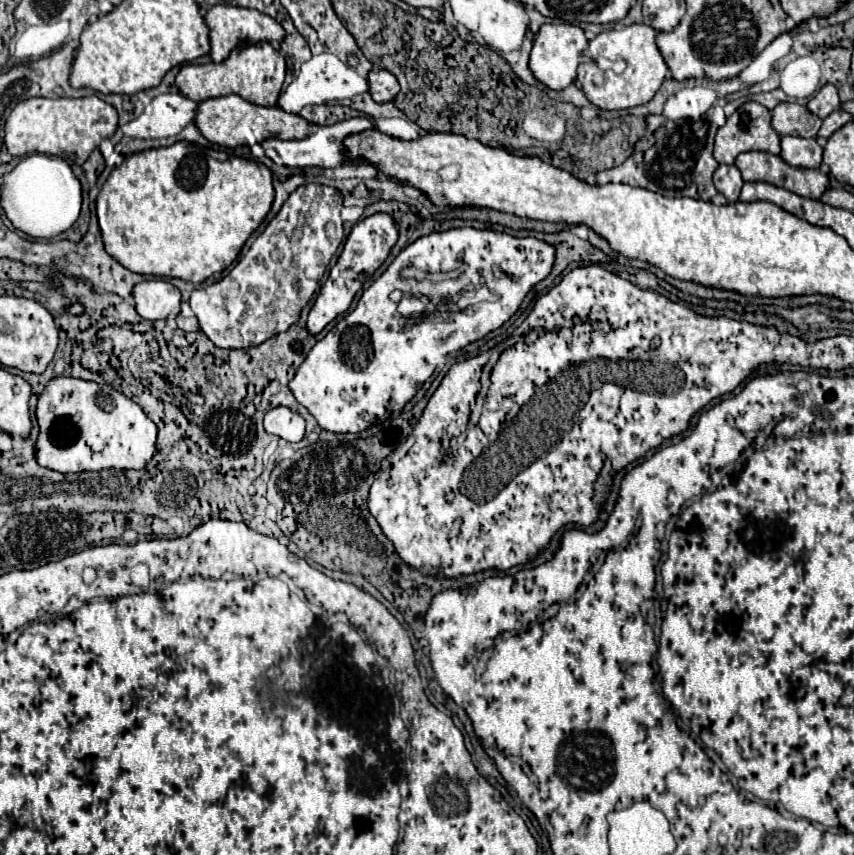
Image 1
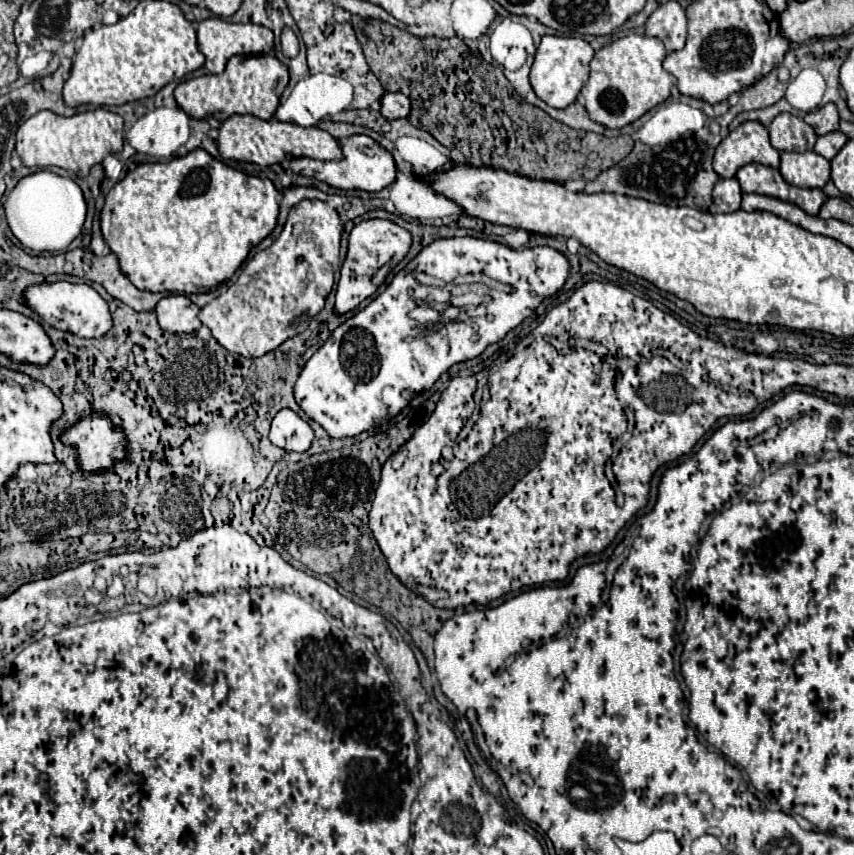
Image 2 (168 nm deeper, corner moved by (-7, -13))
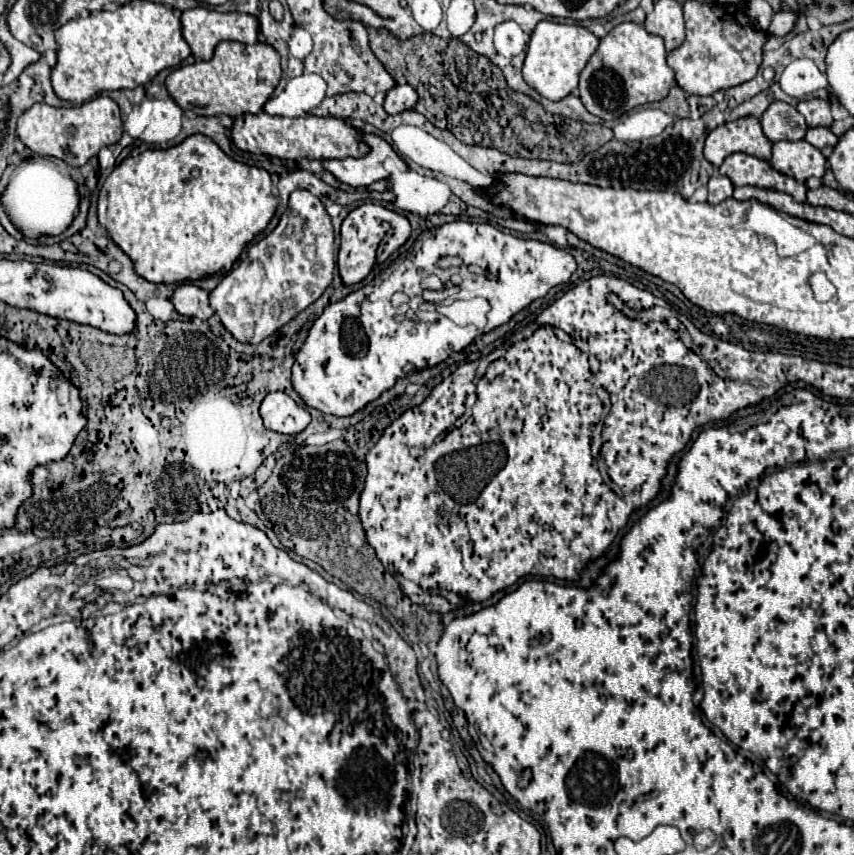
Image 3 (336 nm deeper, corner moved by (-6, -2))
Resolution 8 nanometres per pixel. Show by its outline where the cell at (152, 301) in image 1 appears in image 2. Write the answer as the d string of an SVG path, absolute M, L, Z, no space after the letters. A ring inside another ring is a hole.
M171 294L163 298L155 308L155 314L161 328L175 334L193 334L201 326L199 306L195 306L183 294Z

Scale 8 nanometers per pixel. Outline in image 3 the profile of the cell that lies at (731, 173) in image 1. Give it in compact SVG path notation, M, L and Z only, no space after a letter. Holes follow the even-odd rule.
M716 173L710 181L708 181L708 203L722 203L724 199L732 197L732 191L734 191L734 185L732 181L726 177L726 175L720 175Z

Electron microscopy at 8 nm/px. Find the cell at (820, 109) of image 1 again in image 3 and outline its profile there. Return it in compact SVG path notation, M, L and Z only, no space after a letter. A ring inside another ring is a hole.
M810 99L810 101L800 101L796 105L798 113L804 115L808 127L830 127L832 125L832 115L830 115L830 103L826 99Z

